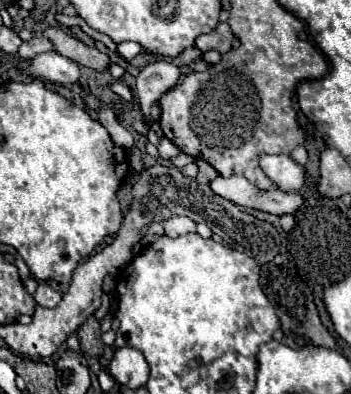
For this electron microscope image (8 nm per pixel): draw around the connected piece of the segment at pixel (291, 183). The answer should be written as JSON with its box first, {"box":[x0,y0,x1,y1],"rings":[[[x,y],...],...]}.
{"box":[259,154,305,192],"rings":[[[263,154],[259,156],[259,166],[263,168],[265,176],[275,182],[277,188],[287,188],[287,192],[297,192],[305,184],[303,166],[293,162],[289,154]]]}

